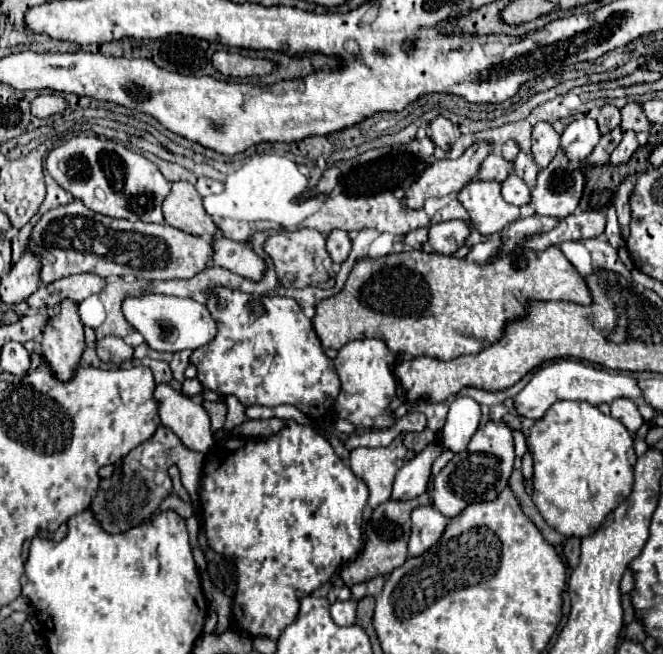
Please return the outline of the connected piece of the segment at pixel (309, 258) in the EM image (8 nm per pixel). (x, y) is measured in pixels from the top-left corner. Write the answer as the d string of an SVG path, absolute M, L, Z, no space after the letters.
M303 228L303 230L295 230L295 232L287 232L287 230L285 230L285 232L271 234L271 236L263 242L263 250L265 250L265 254L273 260L275 272L277 272L277 278L279 278L279 280L283 280L283 278L291 272L291 288L315 286L315 284L325 282L327 278L333 276L331 258L329 258L327 248L325 248L325 238L323 238L323 234L319 234L317 230Z

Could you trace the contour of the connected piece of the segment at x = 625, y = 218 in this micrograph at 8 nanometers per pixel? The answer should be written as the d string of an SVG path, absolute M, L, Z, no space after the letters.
M627 178L627 180L619 186L617 196L615 196L615 208L617 208L617 218L619 218L619 224L621 224L623 236L629 236L629 220L631 220L629 198L631 198L631 194L633 194L633 188L635 188L635 184Z

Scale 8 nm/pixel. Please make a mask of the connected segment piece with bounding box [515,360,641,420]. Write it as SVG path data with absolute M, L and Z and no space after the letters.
M557 360L557 362L551 362L543 368L539 368L533 374L529 384L515 396L515 408L517 408L519 416L523 416L523 418L541 420L545 416L545 412L549 410L549 406L553 406L555 402L561 402L561 400L583 400L593 406L599 406L605 402L611 404L615 398L621 398L621 396L631 398L631 400L641 398L639 382L633 376L603 370L603 368L597 368L597 366L579 362L579 360Z

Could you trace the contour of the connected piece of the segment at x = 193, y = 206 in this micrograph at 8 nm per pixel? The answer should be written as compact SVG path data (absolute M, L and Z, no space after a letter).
M187 180L171 184L171 192L163 200L163 216L169 226L193 236L213 236L217 232L217 226L201 204L199 192Z

